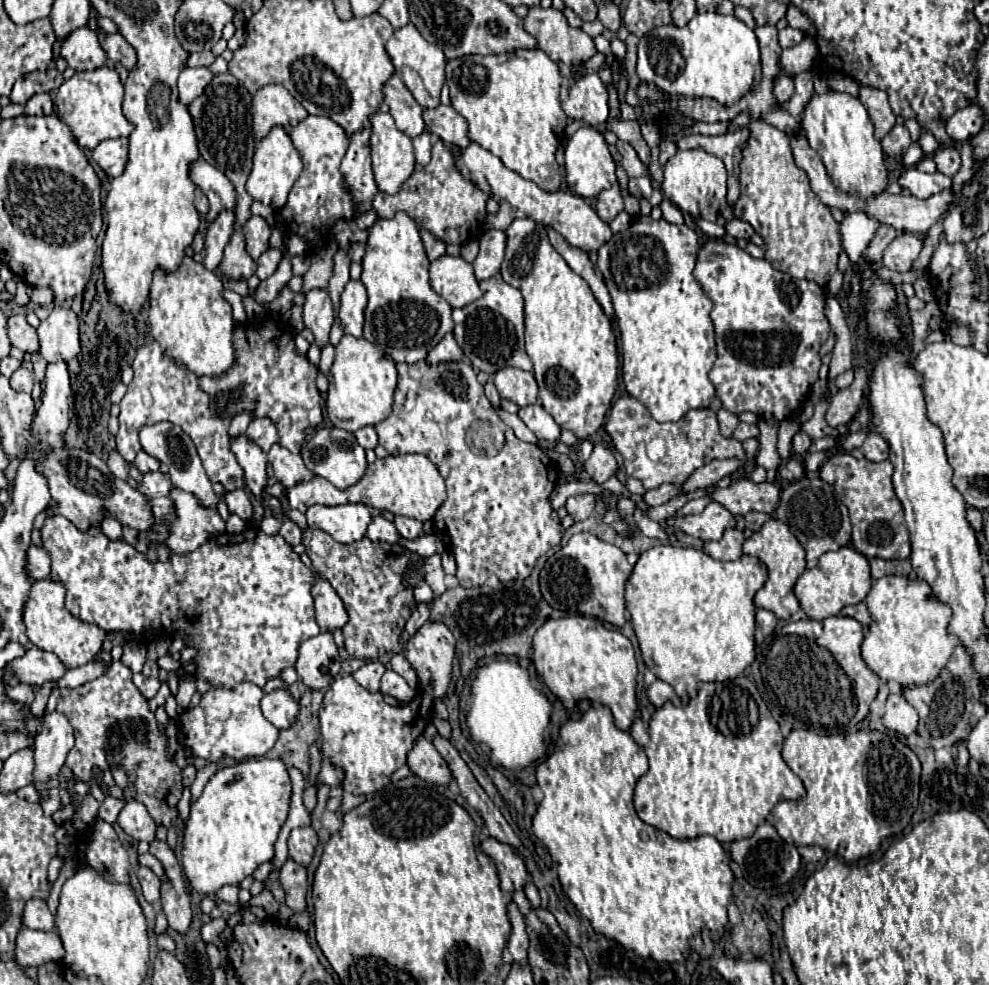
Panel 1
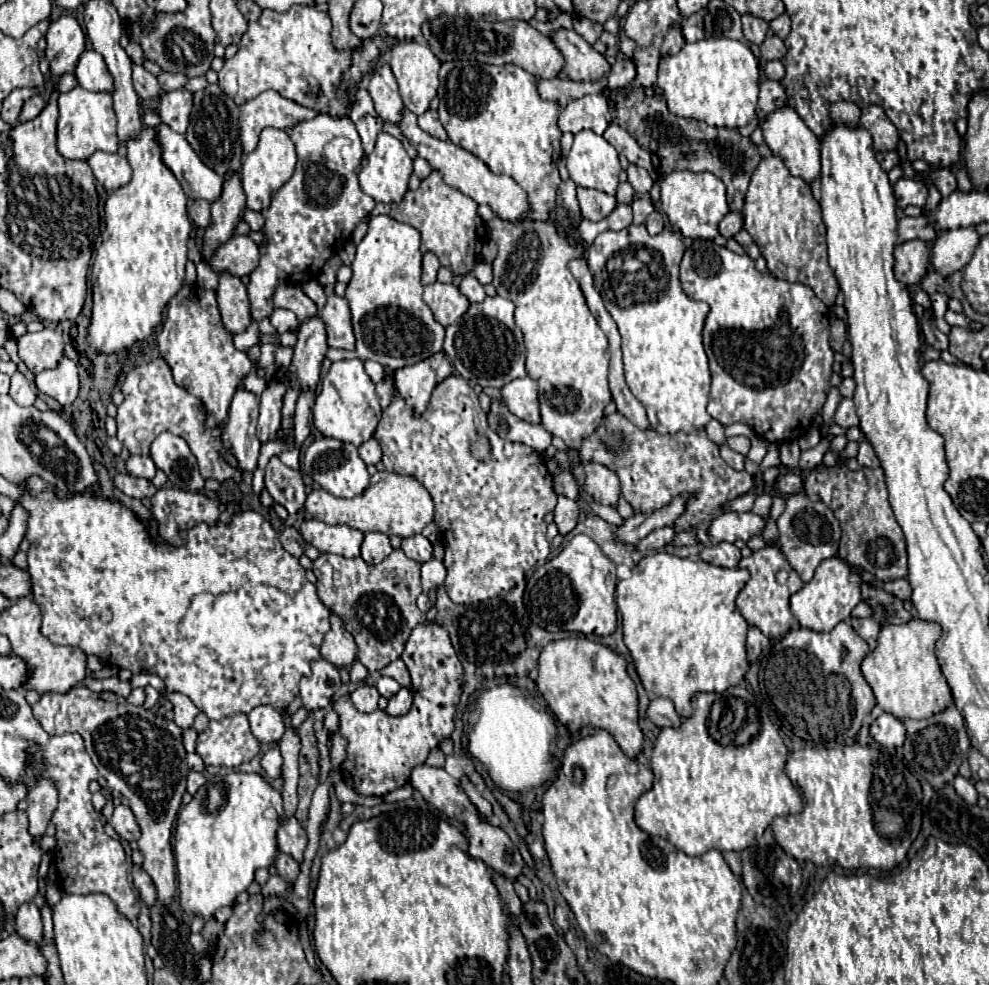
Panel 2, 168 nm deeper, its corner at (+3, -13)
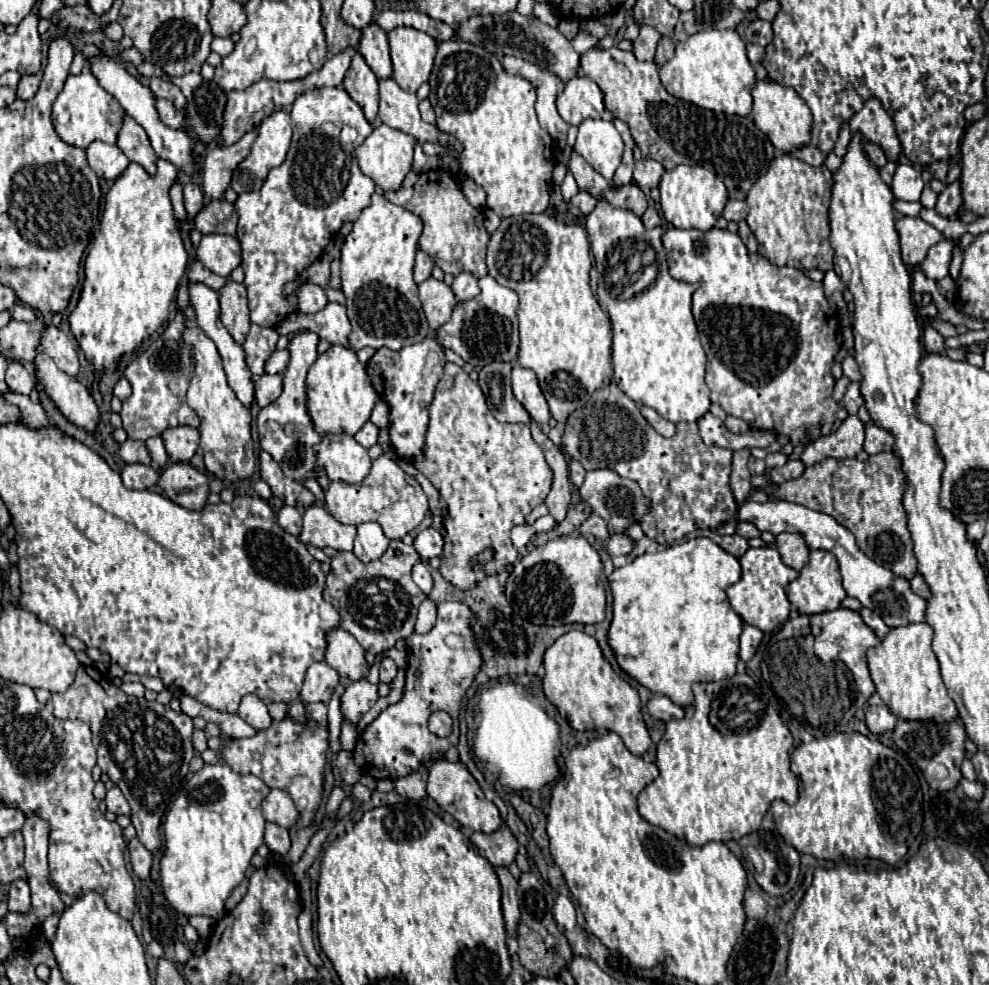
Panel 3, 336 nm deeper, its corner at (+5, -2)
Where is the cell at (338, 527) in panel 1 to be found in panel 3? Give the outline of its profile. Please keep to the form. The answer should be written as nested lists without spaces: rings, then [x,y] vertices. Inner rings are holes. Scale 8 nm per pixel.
[[[313,504],[303,514],[303,532],[301,542],[313,544],[317,548],[333,548],[333,550],[353,550],[355,526],[345,526],[337,522],[327,508]]]

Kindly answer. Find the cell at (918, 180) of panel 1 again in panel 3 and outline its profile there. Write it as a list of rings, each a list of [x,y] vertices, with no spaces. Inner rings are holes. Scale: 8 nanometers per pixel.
[[[907,164],[897,166],[897,170],[893,174],[893,182],[891,182],[891,190],[897,200],[917,202],[923,186],[925,186],[923,178],[913,166],[907,166]]]

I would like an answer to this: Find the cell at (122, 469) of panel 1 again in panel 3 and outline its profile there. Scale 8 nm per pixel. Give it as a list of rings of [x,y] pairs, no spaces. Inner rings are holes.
[[[127,464],[121,470],[121,478],[127,488],[147,490],[159,480],[159,472],[155,472],[151,466],[145,466],[145,464]]]

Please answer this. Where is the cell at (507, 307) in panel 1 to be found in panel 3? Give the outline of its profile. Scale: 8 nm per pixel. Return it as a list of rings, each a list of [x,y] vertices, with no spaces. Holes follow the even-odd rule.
[[[485,276],[479,280],[481,294],[459,302],[453,310],[453,316],[447,324],[437,330],[437,340],[443,348],[453,350],[465,362],[471,362],[479,368],[491,364],[493,360],[515,362],[519,352],[519,330],[517,330],[517,294],[511,288],[497,284],[495,278]]]

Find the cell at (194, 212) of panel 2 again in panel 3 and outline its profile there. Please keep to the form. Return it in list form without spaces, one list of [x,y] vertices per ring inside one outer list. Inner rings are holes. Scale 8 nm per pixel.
[[[185,184],[183,196],[185,196],[185,210],[187,210],[189,218],[195,218],[199,214],[199,210],[205,206],[205,198],[203,198],[201,188],[197,184]]]

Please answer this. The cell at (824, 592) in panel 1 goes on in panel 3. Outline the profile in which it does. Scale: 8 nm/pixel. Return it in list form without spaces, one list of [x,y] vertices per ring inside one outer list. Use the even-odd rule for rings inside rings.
[[[811,550],[809,564],[799,572],[799,578],[793,580],[785,588],[785,592],[787,592],[789,602],[803,614],[821,614],[821,612],[837,610],[841,600],[847,596],[845,588],[841,584],[837,558],[831,552],[825,552],[825,550]]]

